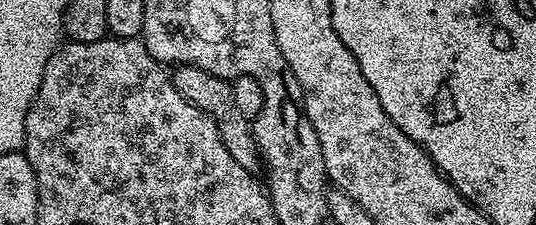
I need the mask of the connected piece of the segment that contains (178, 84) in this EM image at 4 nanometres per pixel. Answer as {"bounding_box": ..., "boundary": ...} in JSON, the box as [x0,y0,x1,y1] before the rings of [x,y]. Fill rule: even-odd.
{"bounding_box":[170,64,262,173],"boundary":[[[193,64],[173,67],[170,75],[174,90],[178,90],[178,94],[182,94],[186,102],[201,108],[218,126],[220,140],[226,146],[226,150],[230,150],[234,162],[238,162],[238,166],[242,166],[247,172],[259,173],[262,168],[260,146],[256,142],[256,135],[252,132],[250,121],[244,117],[242,110],[238,110],[238,105],[234,102],[231,83]]]}

